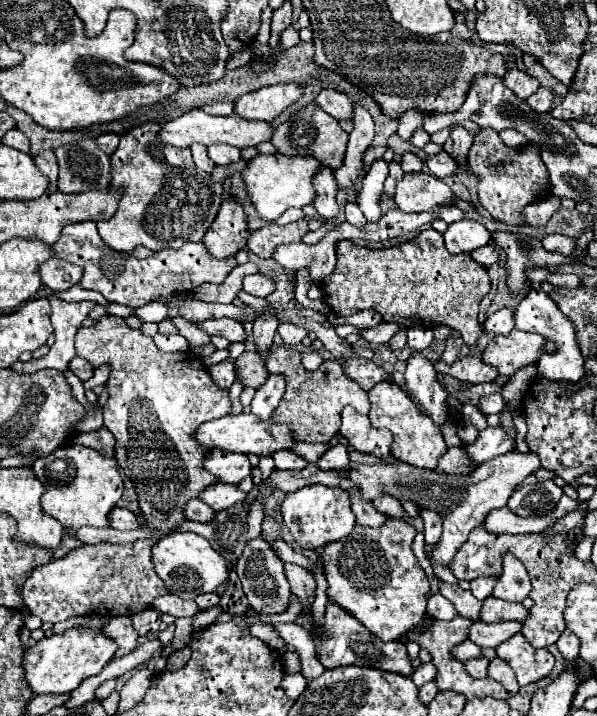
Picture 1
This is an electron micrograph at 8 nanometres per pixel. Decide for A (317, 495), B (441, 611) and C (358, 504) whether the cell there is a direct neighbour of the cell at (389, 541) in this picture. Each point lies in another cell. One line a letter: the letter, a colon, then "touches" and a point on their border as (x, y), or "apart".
A: touches (340, 538)
B: touches (426, 604)
C: touches (373, 526)

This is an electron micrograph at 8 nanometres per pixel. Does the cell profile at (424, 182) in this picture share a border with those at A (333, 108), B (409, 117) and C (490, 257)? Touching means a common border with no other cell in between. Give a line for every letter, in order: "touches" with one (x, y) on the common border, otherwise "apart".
A: apart
B: apart
C: apart

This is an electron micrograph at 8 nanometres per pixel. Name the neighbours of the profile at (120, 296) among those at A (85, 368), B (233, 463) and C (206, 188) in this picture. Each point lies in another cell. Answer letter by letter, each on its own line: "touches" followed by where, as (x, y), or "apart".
A: apart
B: apart
C: touches (108, 244)

